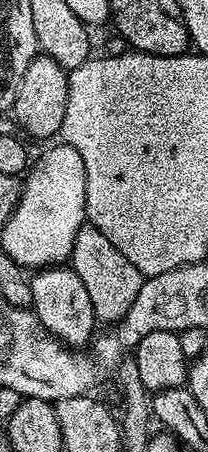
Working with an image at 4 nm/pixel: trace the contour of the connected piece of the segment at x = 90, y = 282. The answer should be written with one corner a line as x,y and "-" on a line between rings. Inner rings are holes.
90,224
81,226
78,235
75,236
69,261
71,269
82,280
86,292
90,295
91,306
94,308
97,321
104,326
120,322
141,288
144,277
138,272
138,268
135,268
134,264
127,260
126,256
123,256
122,252
119,252
102,232

